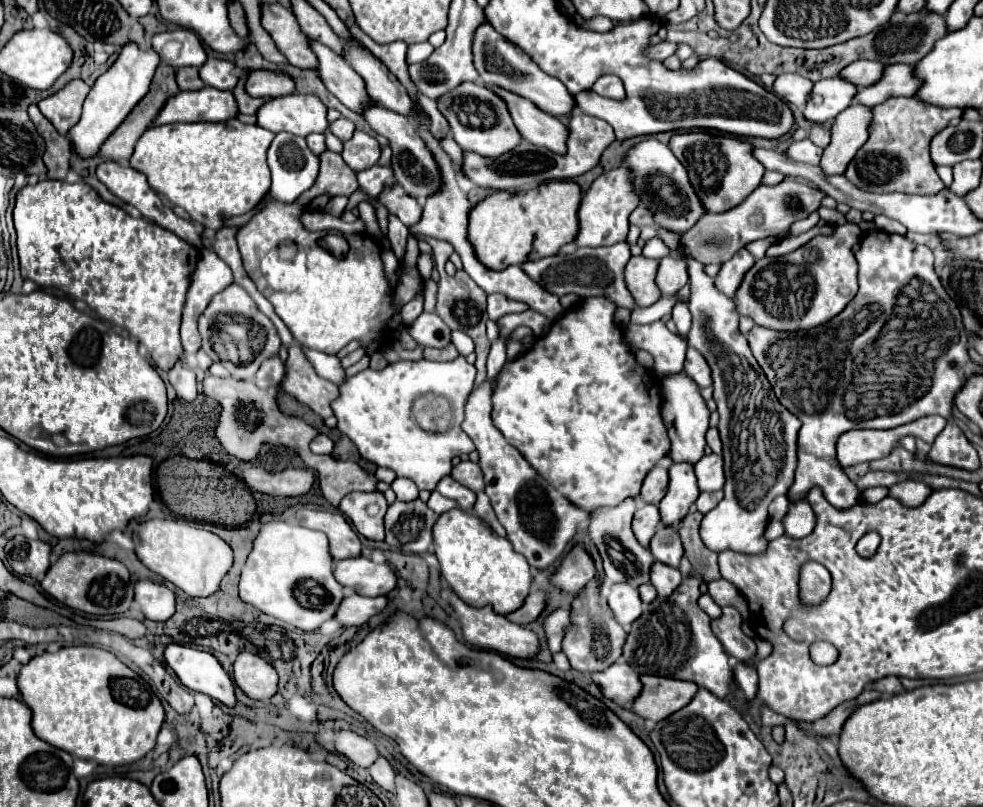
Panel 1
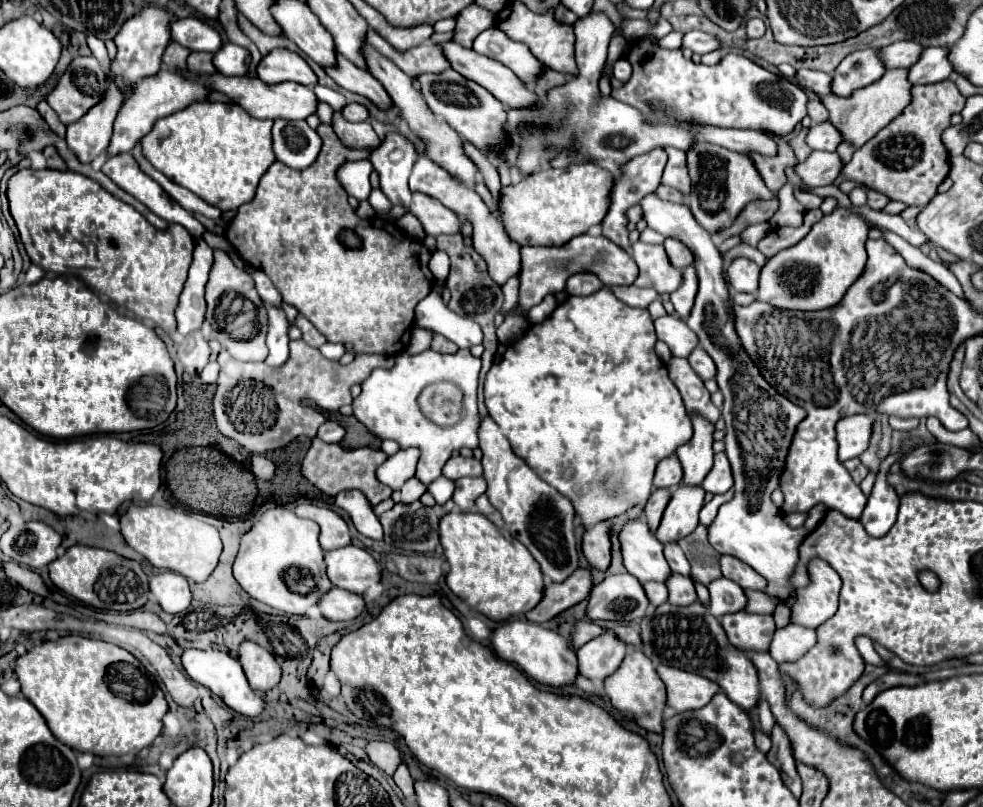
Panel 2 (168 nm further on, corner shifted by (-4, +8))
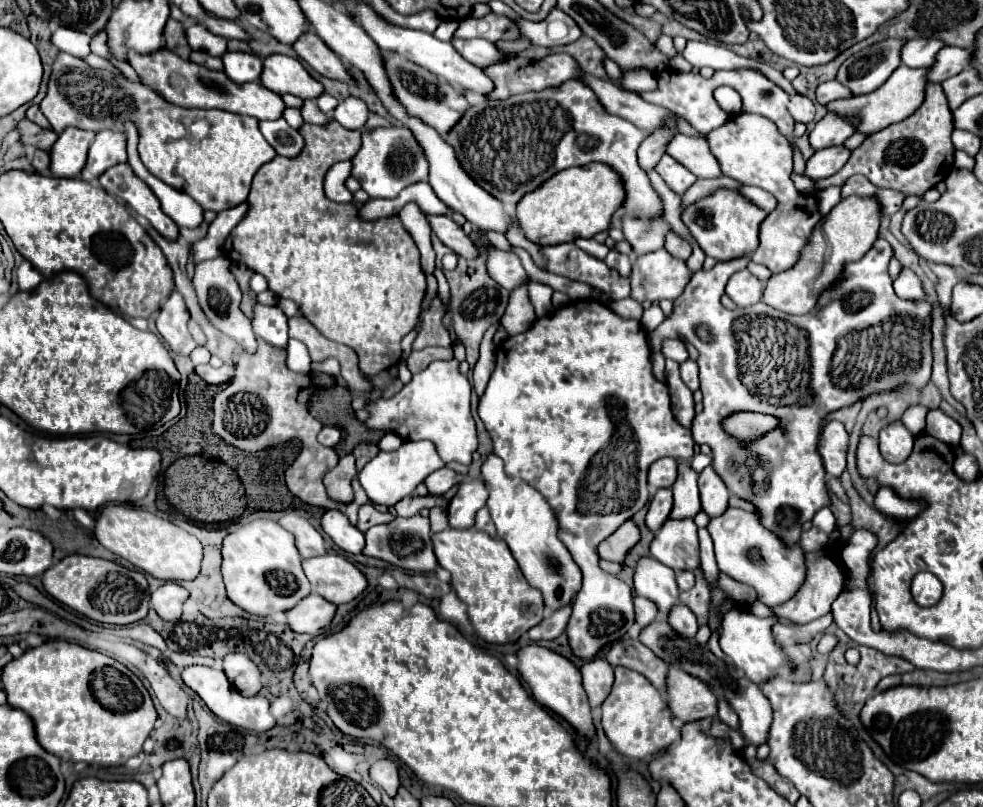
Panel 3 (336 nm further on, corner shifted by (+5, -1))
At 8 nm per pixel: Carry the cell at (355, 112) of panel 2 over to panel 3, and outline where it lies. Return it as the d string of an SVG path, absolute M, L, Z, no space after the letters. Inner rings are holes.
M349 96L339 102L339 106L333 110L333 116L341 126L345 126L349 130L361 130L367 122L369 110L361 98Z

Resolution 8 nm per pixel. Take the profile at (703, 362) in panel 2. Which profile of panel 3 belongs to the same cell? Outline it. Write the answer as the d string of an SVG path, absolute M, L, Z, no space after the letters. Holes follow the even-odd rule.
M687 360L681 364L681 378L683 382L689 386L689 390L699 390L699 368L697 368L697 362L693 360Z

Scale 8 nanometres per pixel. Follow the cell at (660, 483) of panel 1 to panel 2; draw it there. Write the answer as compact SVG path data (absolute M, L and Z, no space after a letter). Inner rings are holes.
M666 457L658 463L654 473L656 489L674 489L682 481L682 467L676 457Z

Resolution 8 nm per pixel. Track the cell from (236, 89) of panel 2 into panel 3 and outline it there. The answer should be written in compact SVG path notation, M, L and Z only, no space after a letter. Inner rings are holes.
M165 46L161 50L155 50L151 54L139 54L129 50L127 62L137 72L139 80L149 86L151 90L159 92L163 100L175 106L185 108L217 108L227 110L243 116L253 116L257 120L275 120L283 114L285 104L279 94L265 88L261 82L249 82L249 84L233 84L225 72L217 72L199 64L193 64L191 60L183 60L181 56L169 52Z

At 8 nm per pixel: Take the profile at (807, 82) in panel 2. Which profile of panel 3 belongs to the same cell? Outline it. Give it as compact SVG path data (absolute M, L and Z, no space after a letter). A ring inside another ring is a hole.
M831 80L831 82L823 82L819 88L817 88L817 100L821 102L821 104L829 104L829 102L833 102L833 100L841 100L841 98L849 98L849 96L853 96L841 82L837 82L837 80Z

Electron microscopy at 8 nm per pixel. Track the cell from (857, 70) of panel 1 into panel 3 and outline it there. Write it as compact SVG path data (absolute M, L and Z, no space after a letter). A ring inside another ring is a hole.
M909 40L901 50L901 62L909 68L927 68L935 64L937 52L943 48L941 40Z

